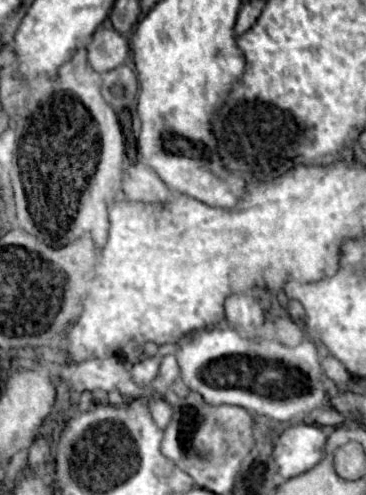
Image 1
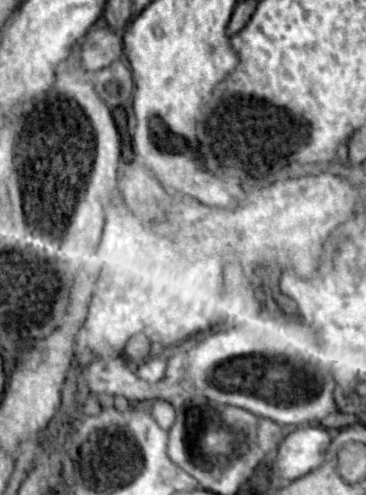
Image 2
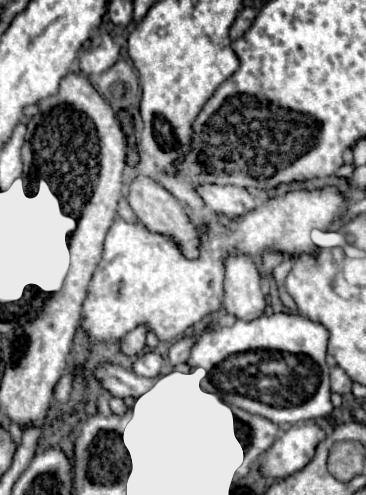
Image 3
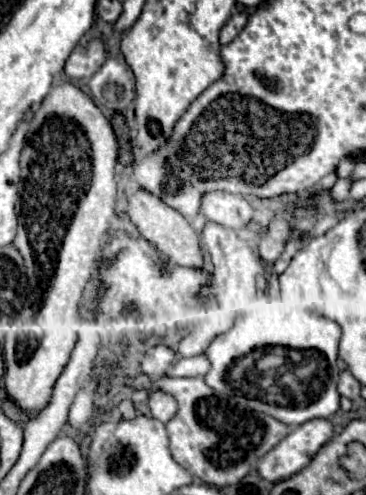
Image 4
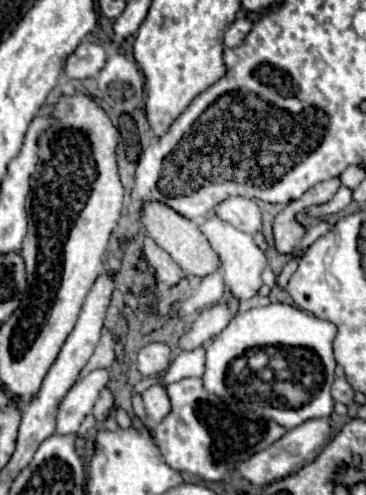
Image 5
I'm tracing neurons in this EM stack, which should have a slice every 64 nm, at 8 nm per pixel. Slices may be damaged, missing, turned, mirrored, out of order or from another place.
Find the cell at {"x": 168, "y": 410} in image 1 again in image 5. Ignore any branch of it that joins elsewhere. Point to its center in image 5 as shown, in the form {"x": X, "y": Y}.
{"x": 157, "y": 404}

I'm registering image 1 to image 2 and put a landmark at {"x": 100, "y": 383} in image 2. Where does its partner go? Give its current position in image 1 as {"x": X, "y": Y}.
{"x": 95, "y": 381}

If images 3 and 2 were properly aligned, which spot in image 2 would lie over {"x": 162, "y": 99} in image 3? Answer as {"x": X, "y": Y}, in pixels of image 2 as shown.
{"x": 157, "y": 97}

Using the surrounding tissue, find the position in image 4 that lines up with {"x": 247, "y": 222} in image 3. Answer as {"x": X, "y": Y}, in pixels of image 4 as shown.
{"x": 240, "y": 223}

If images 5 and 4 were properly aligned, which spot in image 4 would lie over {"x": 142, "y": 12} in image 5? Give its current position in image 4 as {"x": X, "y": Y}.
{"x": 135, "y": 13}

